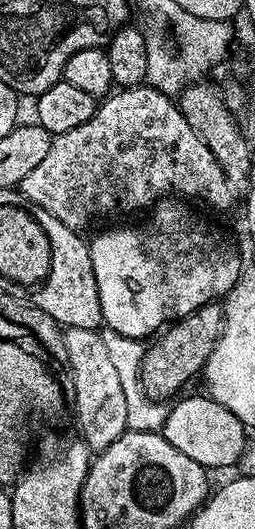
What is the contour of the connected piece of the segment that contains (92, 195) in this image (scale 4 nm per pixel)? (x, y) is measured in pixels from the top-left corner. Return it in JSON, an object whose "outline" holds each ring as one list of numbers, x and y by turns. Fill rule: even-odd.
{"outline":[[147,83,113,92,97,104,94,115,86,119,82,127,55,134,50,155,46,155,46,159,42,159,42,163,38,163,38,167,22,179,18,189,25,199,77,231,84,231,91,221,99,217,116,217,119,213,136,213,139,209,151,210,169,195,179,195,184,199,197,197,216,209,228,209,234,200,232,188,230,183,226,183,226,175,222,175,218,159,214,159,214,155,210,155,210,147,194,135,179,104,173,98,154,91]]}

